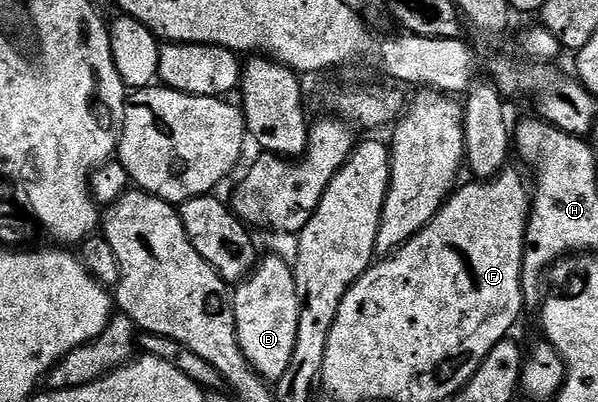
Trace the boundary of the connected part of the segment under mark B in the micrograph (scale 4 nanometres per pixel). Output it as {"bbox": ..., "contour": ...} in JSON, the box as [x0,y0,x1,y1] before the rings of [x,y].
{"bbox":[231,256,298,382],"contour":[[[280,256],[263,257],[248,278],[235,285],[231,298],[238,342],[246,362],[263,380],[275,382],[282,378],[298,338],[298,286],[293,265]]]}

